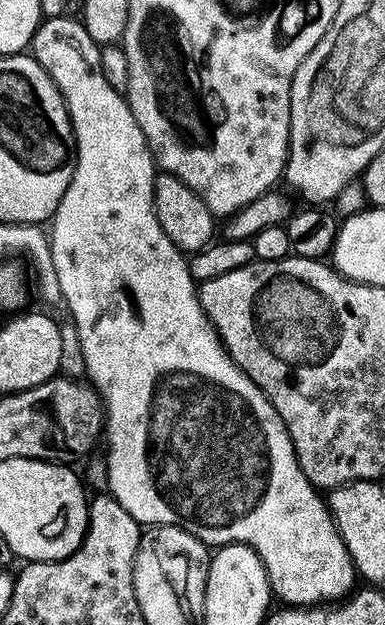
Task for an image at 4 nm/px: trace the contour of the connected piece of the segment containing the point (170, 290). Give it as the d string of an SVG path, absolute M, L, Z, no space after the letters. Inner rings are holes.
M46 19L33 37L31 52L35 59L49 71L49 77L57 83L59 90L64 94L65 104L73 119L73 133L77 136L77 169L57 215L51 221L53 227L51 247L53 265L63 288L64 307L68 315L72 316L73 322L77 324L79 338L82 339L88 379L105 403L107 438L109 436L108 491L114 500L120 502L123 510L127 510L127 514L131 514L131 518L135 518L142 526L182 528L214 549L224 548L226 544L246 544L249 548L254 548L265 563L274 597L278 601L286 600L284 602L286 605L295 608L311 608L344 601L354 591L353 583L358 583L359 573L354 568L351 554L333 522L333 514L329 510L328 503L323 499L322 493L314 488L307 474L303 474L297 461L293 439L283 418L279 418L275 406L263 394L263 390L259 390L259 386L255 386L253 379L229 356L221 336L213 329L213 324L207 318L199 299L198 285L189 273L189 260L173 245L171 238L163 234L163 226L159 226L155 189L153 189L159 169L153 159L153 151L149 149L147 138L135 114L129 108L128 99L113 90L104 77L101 65L102 45L93 41L80 19L69 19Z

